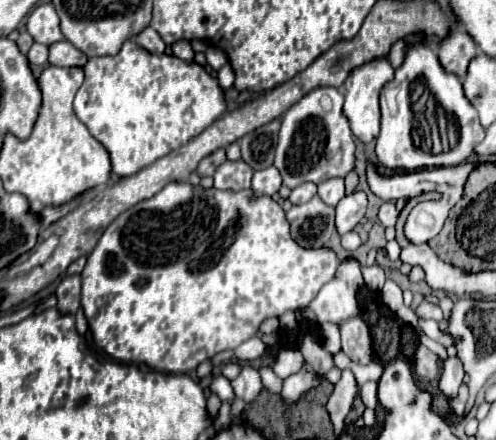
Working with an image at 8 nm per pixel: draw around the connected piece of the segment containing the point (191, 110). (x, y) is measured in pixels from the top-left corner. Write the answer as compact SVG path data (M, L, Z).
M125 41L121 51L113 57L91 57L85 65L85 83L75 95L75 115L89 129L89 133L105 145L111 155L113 173L119 177L133 175L153 161L179 149L189 139L203 133L225 111L223 89L201 65L189 65L173 55L153 55L147 49Z

